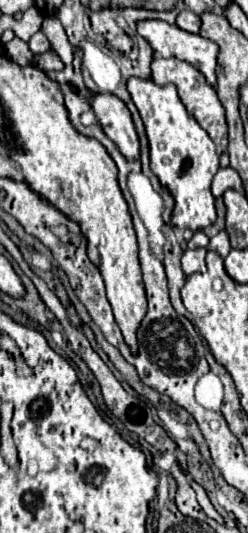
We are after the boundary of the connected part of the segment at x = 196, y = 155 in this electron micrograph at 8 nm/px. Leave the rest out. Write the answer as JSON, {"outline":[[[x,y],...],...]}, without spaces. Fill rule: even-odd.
{"outline":[[[130,78],[128,90],[146,126],[146,134],[150,142],[150,168],[158,176],[160,184],[164,184],[176,200],[176,208],[172,212],[172,224],[178,228],[190,228],[194,232],[210,226],[216,220],[216,208],[214,208],[214,196],[210,184],[214,174],[220,170],[214,142],[200,128],[200,124],[192,120],[192,116],[188,116],[182,100],[178,98],[174,84],[158,86],[152,80]]]}

